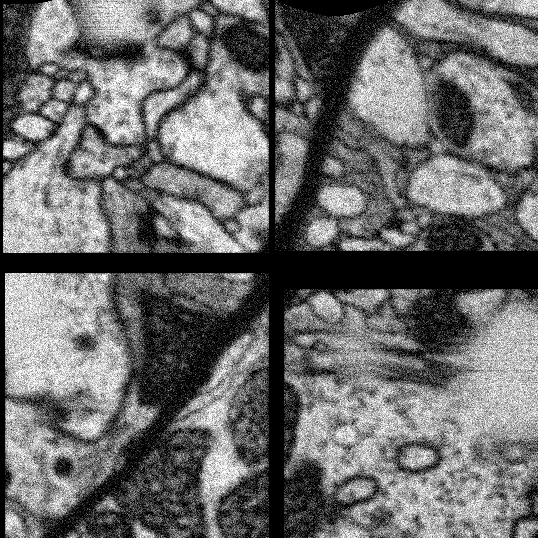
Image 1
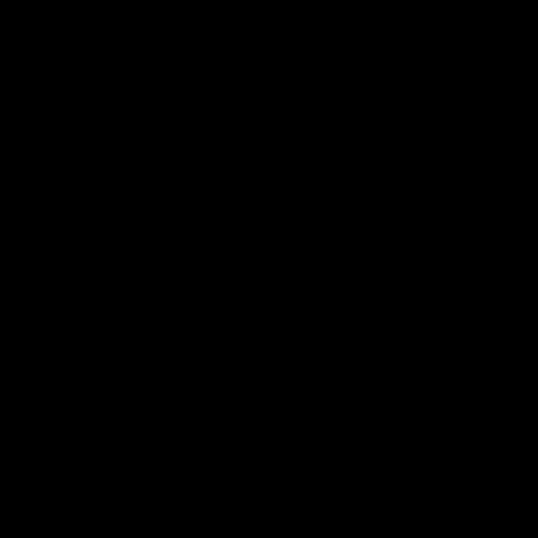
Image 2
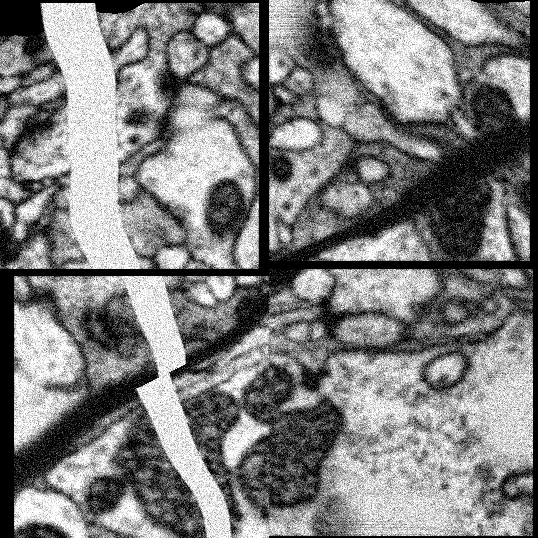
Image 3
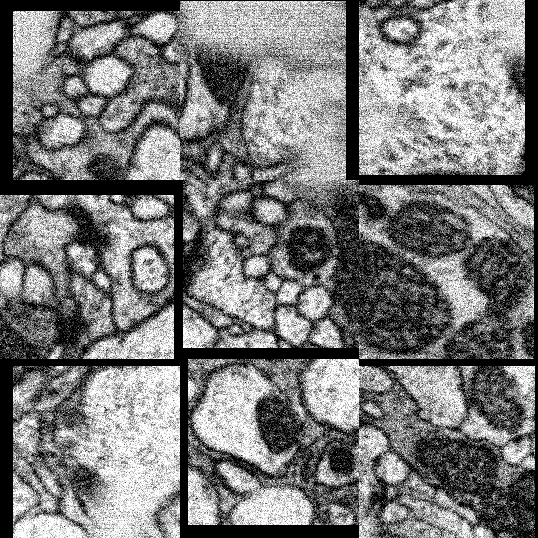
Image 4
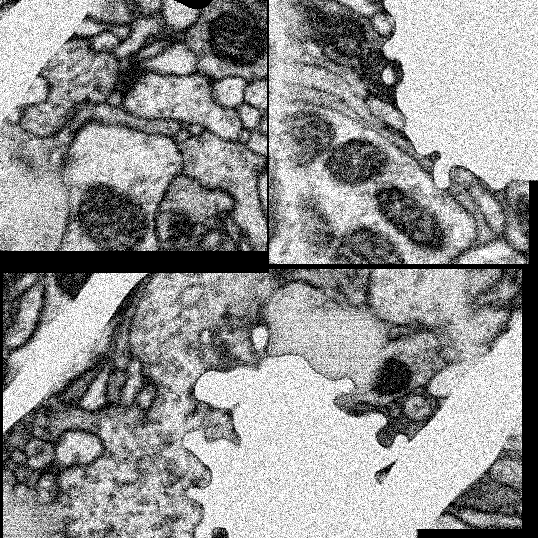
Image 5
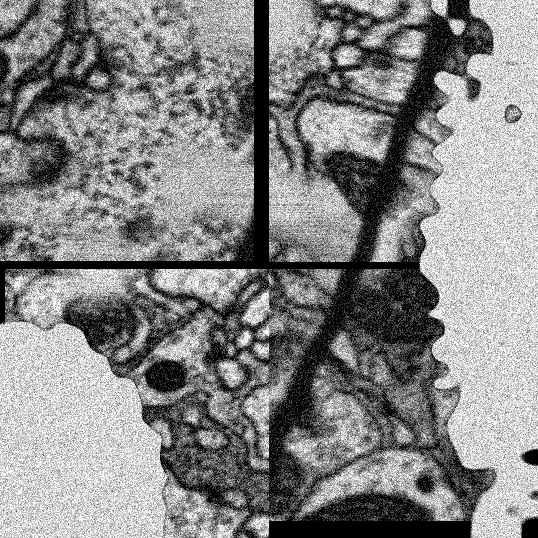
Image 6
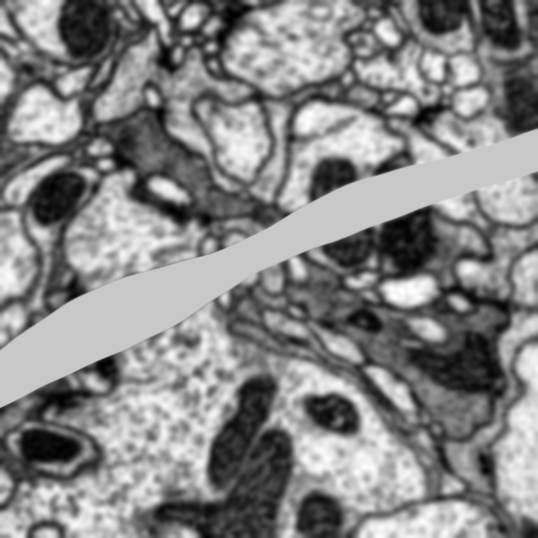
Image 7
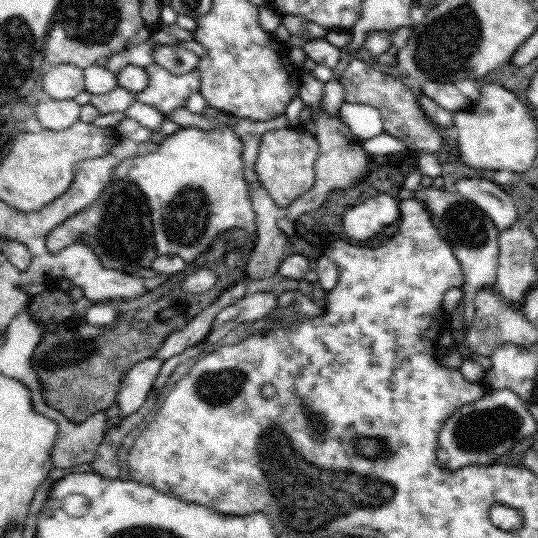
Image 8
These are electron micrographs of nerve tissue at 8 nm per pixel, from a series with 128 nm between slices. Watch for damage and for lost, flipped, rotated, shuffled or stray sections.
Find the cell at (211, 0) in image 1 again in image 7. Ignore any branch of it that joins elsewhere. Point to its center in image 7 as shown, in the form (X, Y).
(190, 19)

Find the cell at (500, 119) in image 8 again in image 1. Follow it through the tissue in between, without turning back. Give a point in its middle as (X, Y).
(448, 185)

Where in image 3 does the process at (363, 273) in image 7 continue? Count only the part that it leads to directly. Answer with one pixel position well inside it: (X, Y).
(222, 284)

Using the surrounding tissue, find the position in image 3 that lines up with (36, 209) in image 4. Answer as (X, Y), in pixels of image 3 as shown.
(134, 211)

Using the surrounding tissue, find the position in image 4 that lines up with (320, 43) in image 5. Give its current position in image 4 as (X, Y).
(449, 482)

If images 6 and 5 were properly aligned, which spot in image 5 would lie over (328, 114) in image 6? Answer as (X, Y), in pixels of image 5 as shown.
(106, 154)

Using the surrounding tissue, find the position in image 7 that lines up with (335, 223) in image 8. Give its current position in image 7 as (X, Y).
(200, 204)

